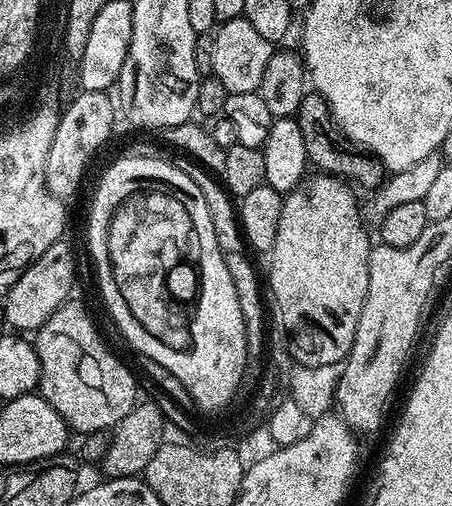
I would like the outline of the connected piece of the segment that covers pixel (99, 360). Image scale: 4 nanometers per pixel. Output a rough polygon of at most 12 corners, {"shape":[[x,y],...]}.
{"shape":[[62,303],[35,333],[39,394],[74,432],[116,428],[136,377]]}

